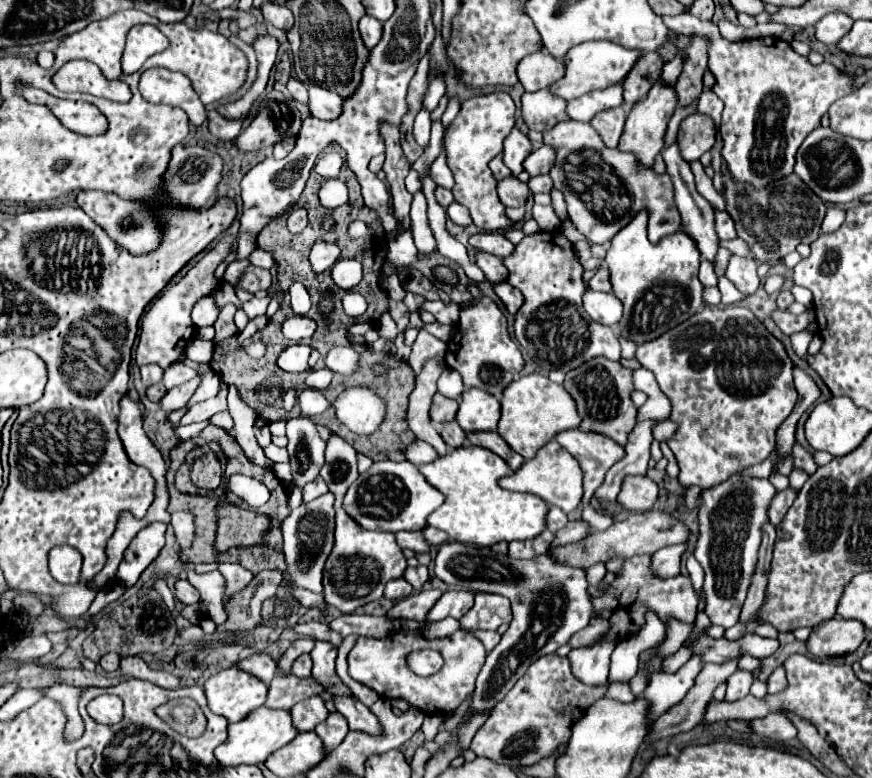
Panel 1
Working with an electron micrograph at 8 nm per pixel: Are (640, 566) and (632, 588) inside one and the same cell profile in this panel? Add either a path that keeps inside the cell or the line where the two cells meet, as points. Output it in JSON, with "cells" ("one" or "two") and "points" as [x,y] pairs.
{"cells":"one","points":[[635,577]]}

